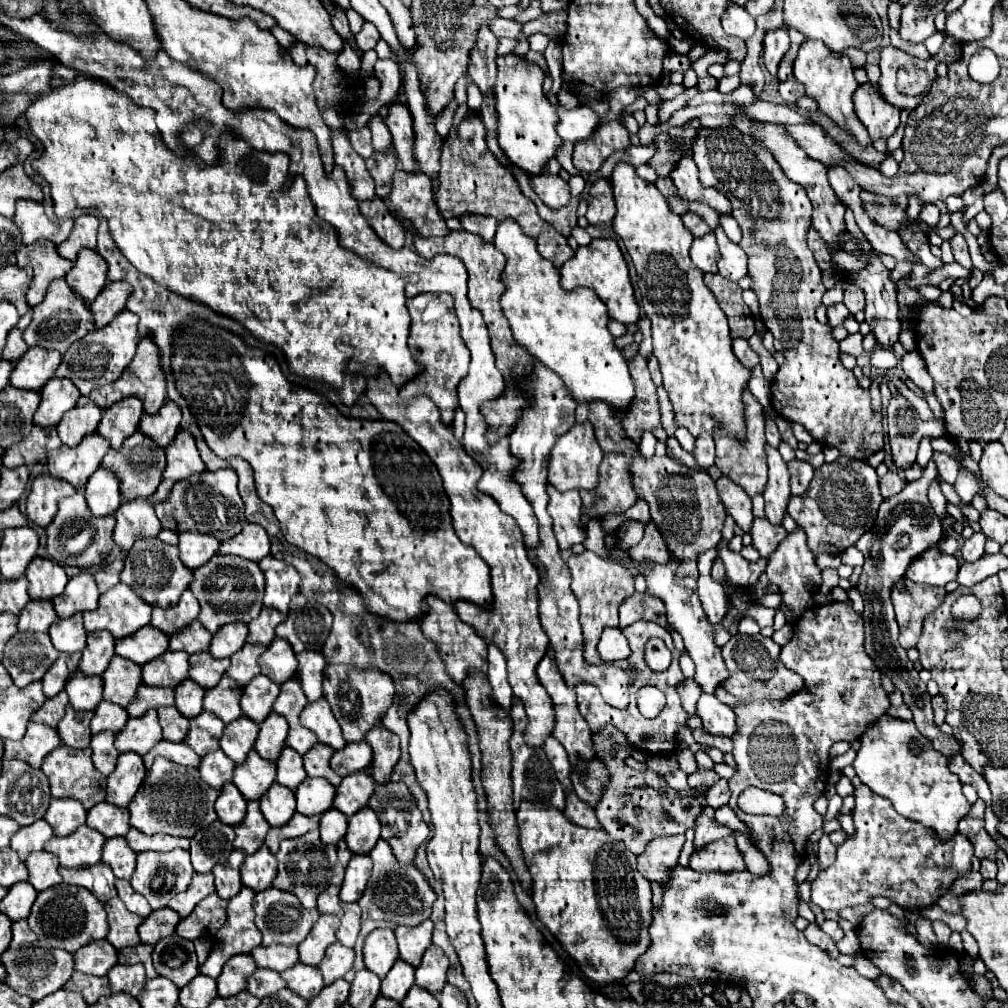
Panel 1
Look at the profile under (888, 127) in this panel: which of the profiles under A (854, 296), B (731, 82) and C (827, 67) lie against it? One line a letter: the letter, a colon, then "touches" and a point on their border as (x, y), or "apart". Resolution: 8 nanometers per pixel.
A: apart
B: apart
C: touches (857, 117)

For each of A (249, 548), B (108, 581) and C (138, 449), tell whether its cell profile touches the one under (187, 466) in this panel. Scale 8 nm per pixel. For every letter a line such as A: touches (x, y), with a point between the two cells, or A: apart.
A: apart
B: apart
C: touches (166, 461)

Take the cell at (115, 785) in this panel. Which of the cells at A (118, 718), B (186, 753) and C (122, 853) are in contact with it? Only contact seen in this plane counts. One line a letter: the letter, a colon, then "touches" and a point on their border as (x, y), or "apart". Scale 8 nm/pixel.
A: apart
B: touches (144, 764)
C: apart

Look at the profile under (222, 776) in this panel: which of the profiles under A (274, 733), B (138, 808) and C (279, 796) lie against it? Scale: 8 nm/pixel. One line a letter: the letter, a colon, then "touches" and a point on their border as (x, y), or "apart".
A: apart
B: touches (205, 781)
C: apart

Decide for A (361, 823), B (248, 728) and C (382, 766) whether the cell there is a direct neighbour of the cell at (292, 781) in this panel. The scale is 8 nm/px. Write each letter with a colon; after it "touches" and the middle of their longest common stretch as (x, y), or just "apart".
A: apart
B: apart
C: apart

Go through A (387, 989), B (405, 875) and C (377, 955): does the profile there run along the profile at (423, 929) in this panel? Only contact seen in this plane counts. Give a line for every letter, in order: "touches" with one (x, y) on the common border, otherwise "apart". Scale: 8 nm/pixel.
A: touches (408, 963)
B: touches (413, 926)
C: touches (397, 944)

